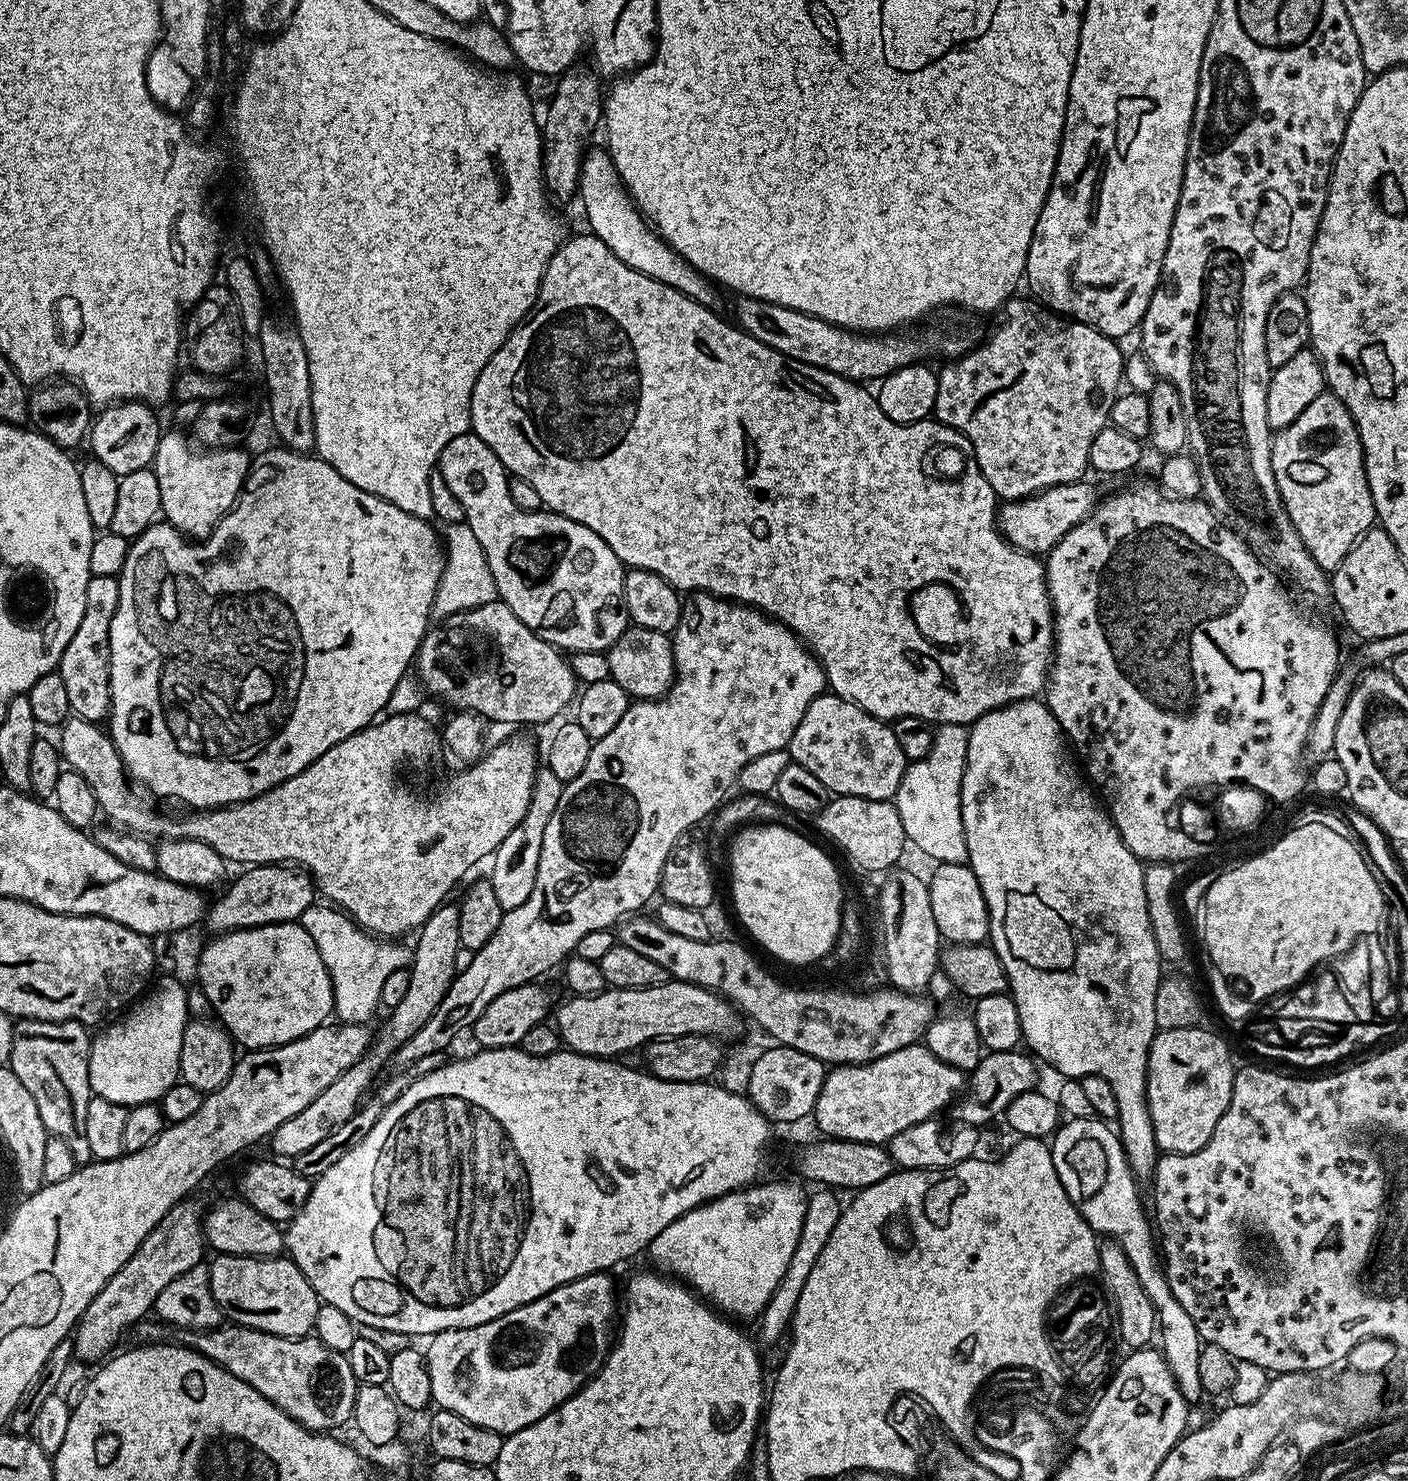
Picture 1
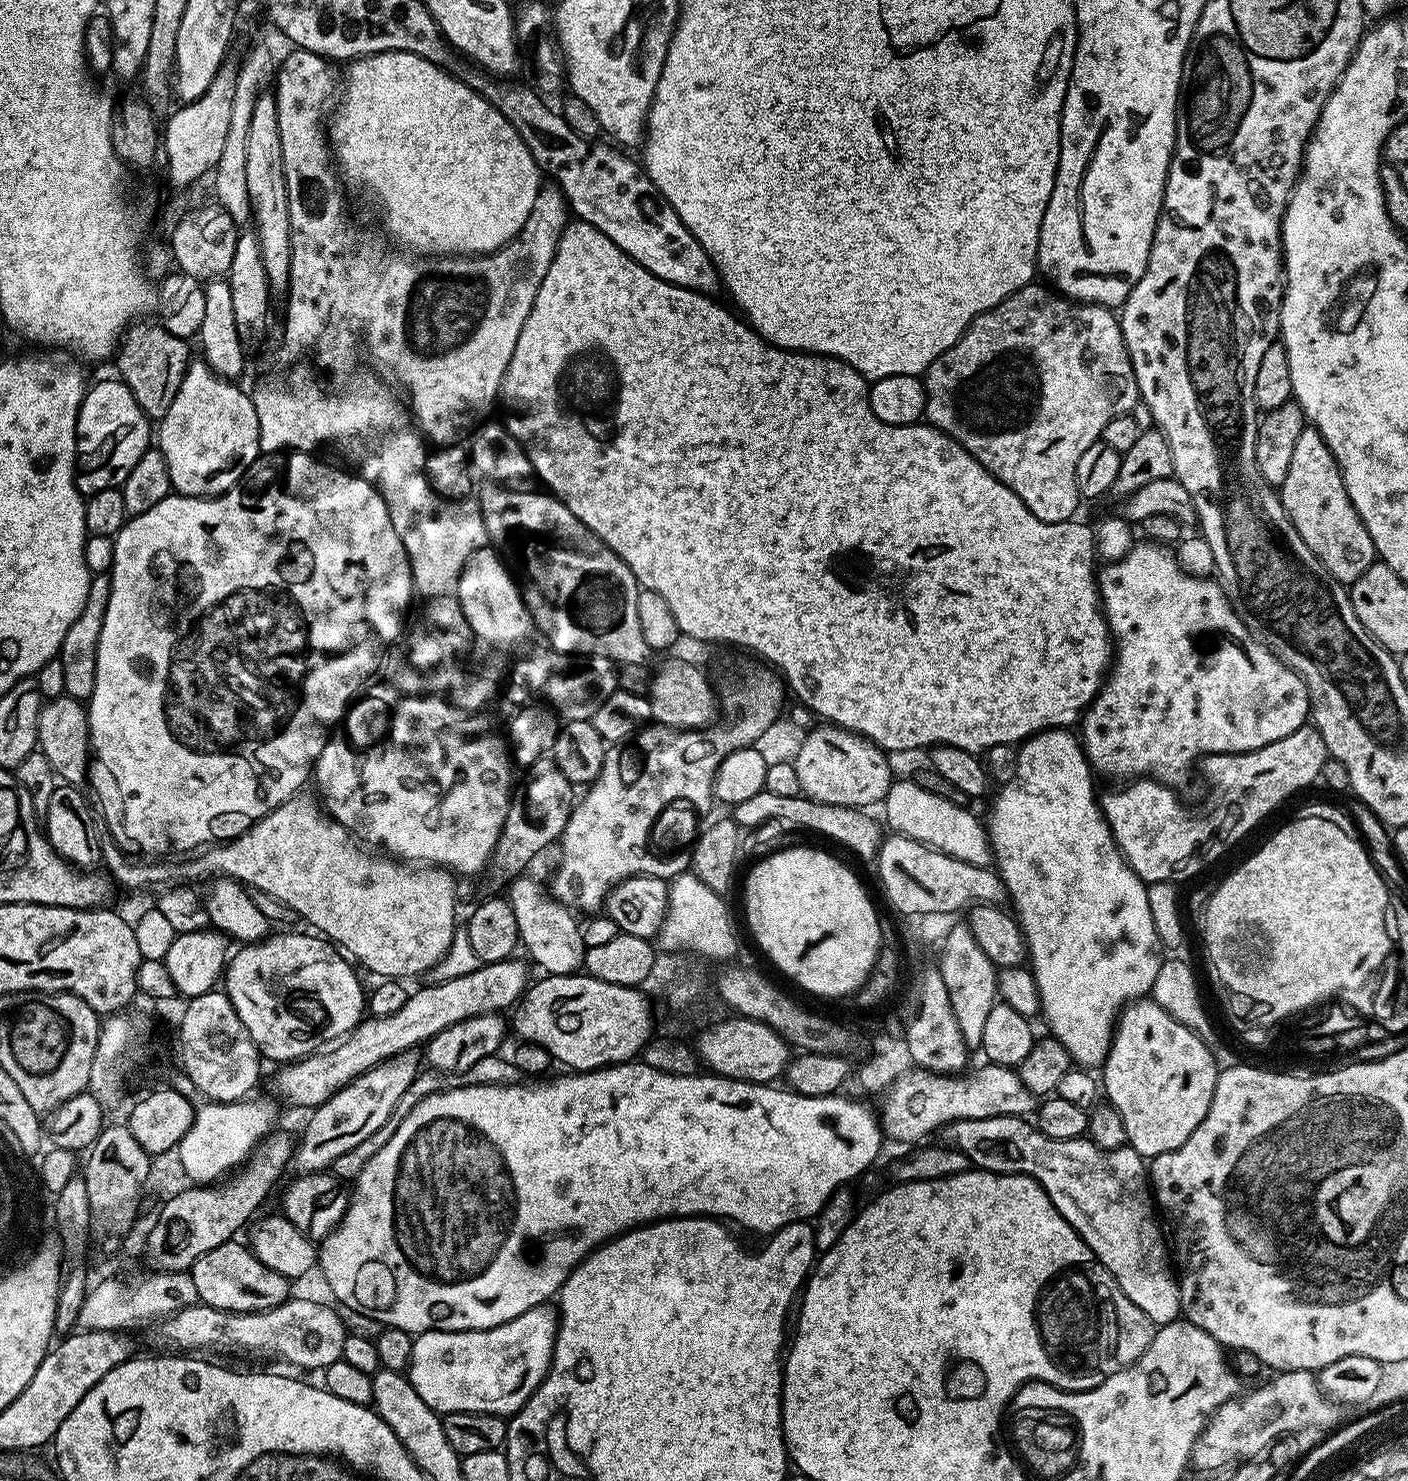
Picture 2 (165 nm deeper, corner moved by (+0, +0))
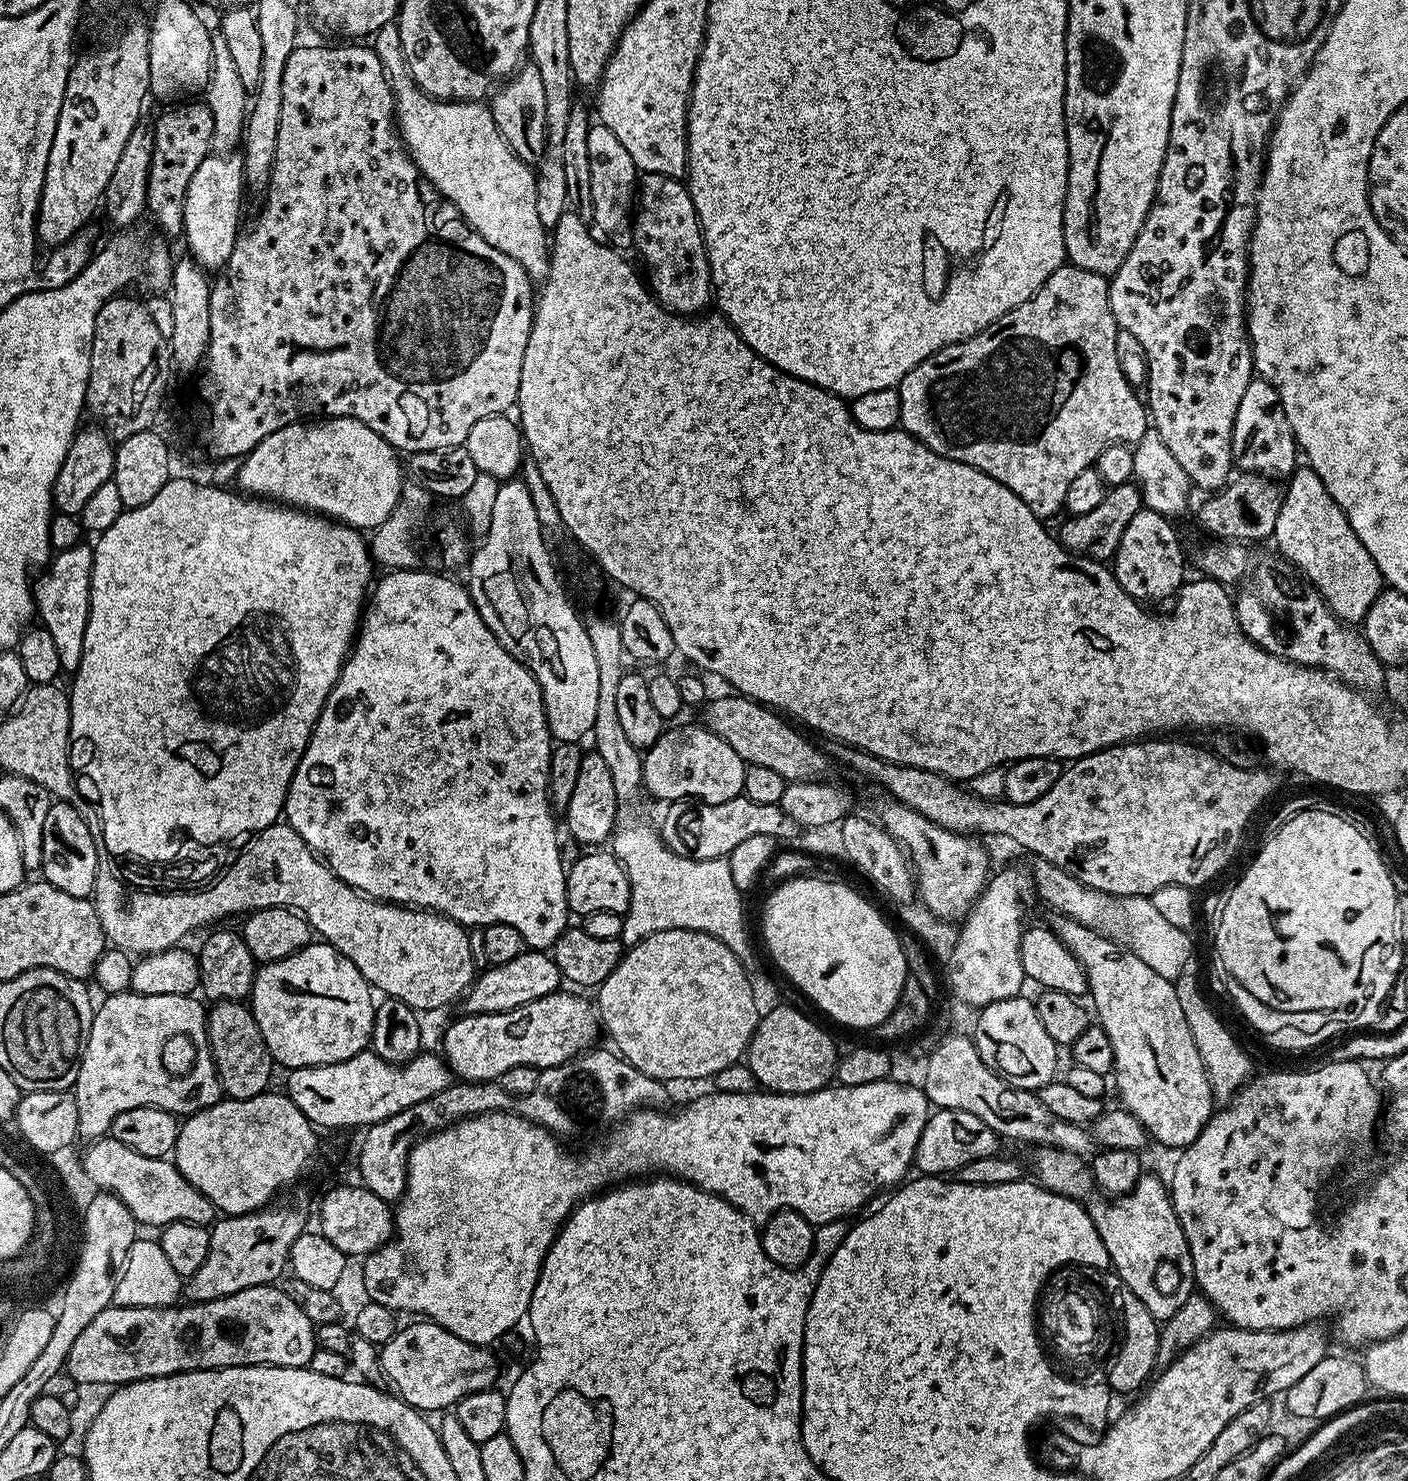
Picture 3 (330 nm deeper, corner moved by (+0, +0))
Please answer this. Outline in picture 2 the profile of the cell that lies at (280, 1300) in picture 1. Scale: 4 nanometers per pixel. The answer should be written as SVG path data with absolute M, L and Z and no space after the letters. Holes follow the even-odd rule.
M239 1239L228 1240L214 1250L206 1250L202 1258L192 1263L190 1273L194 1280L199 1303L227 1312L265 1312L289 1299L290 1281L287 1276L270 1270L252 1252L251 1247L239 1244Z

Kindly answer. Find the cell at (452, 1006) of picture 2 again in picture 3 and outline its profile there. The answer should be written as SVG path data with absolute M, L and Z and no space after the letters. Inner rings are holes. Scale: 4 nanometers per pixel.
M525 950L511 962L502 962L485 967L473 980L468 991L462 997L463 1011L469 1016L490 1014L491 1012L509 1012L526 1002L546 998L546 994L559 992L562 977L554 958L544 950Z

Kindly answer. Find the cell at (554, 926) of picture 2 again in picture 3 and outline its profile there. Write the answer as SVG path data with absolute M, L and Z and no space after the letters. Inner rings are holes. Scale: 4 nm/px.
M416 568L388 570L385 571L386 574L381 580L379 577L375 581L374 587L371 589L370 595L366 600L366 607L362 613L358 635L353 643L352 651L348 653L348 659L345 660L343 666L340 668L340 677L334 682L330 694L318 714L310 742L306 746L306 750L302 754L302 758L292 775L292 781L284 799L283 819L307 842L309 848L323 859L324 863L331 868L335 876L342 878L342 882L346 882L351 888L356 888L359 892L364 893L365 896L371 896L373 900L423 908L429 912L439 912L441 916L449 916L451 920L457 920L457 922L464 925L465 929L468 930L473 930L472 928L480 930L486 924L514 926L514 930L518 930L518 934L522 934L525 945L529 949L551 949L553 942L564 933L565 928L569 927L570 920L568 919L570 919L570 913L568 910L568 899L566 898L566 860L560 857L560 840L556 837L556 820L552 817L554 805L548 795L548 783L552 777L550 758L552 757L554 741L548 729L548 719L546 718L546 710L544 709L542 690L538 686L538 682L534 678L532 671L525 664L514 659L502 646L502 642L498 642L498 638L494 638L490 626L486 626L486 622L482 622L482 614L478 614L478 610L470 598L467 587L461 581L459 584L458 581L451 580L448 576L439 576L436 572L420 571Z

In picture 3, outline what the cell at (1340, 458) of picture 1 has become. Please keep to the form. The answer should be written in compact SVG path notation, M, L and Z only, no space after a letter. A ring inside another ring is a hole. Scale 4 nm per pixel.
M1297 466L1287 477L1278 510L1275 540L1281 554L1289 560L1287 563L1320 591L1320 597L1335 616L1349 626L1364 621L1370 606L1374 606L1374 598L1378 598L1382 590L1382 577L1374 558L1370 558L1370 550L1362 546L1346 514L1338 502L1330 498L1330 490L1322 486L1322 478L1318 478L1313 468Z

